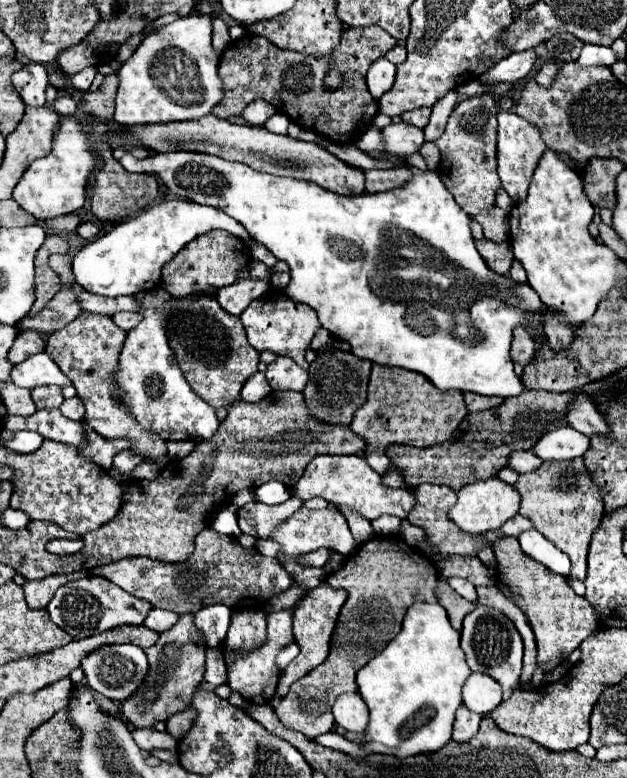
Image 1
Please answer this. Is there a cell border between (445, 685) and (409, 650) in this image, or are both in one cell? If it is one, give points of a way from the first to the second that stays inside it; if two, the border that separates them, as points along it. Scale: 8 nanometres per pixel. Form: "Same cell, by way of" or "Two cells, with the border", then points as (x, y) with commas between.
Same cell, by way of (428, 671)

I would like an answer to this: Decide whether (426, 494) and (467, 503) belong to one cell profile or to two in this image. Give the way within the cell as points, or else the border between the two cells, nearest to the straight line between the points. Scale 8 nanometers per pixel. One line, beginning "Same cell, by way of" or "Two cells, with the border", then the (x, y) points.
Two cells, with the border (457, 492), (458, 498), (456, 498), (455, 506), (452, 506), (449, 517), (462, 529), (462, 532), (467, 532), (470, 534), (483, 534)

